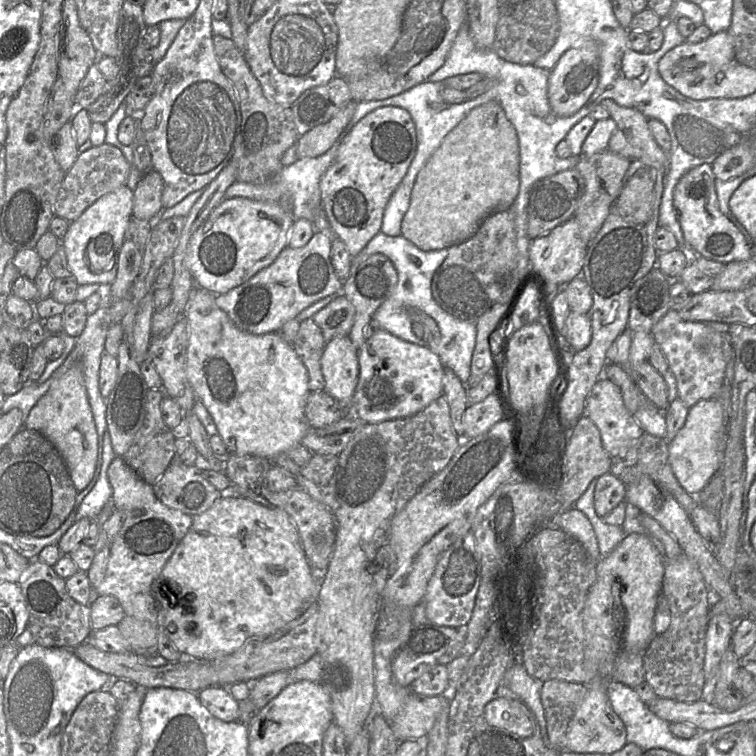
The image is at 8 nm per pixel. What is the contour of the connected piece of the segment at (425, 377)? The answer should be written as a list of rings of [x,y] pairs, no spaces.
[[[378,330],[358,348],[359,376],[349,413],[362,423],[407,418],[443,394],[444,366],[429,347],[404,341]]]

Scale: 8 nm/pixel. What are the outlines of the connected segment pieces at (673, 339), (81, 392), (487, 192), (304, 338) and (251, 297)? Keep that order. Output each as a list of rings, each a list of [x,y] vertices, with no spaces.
[[[670,309],[653,326],[651,334],[676,378],[677,396],[687,407],[700,400],[716,398],[724,382],[727,364],[733,357],[727,332],[715,331],[708,323],[685,321],[675,309]]]
[[[71,367],[39,399],[25,427],[43,434],[57,449],[78,492],[91,482],[98,459],[98,434],[80,367]]]
[[[490,101],[472,109],[417,174],[401,235],[423,251],[467,241],[486,217],[511,207],[519,192],[519,163],[518,136],[503,108]]]
[[[312,318],[300,322],[293,347],[307,369],[310,392],[325,389],[321,370],[321,357],[325,344],[322,331]]]
[[[316,231],[310,241],[303,247],[284,248],[275,261],[243,284],[230,291],[215,295],[216,304],[227,313],[234,325],[242,331],[260,335],[276,332],[284,323],[297,315],[314,302],[329,296],[342,293],[343,281],[335,274],[330,260],[332,236]]]

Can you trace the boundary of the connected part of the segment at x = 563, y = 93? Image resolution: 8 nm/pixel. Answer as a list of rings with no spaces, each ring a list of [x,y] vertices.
[[[581,45],[565,51],[551,69],[548,78],[547,98],[552,113],[559,117],[567,117],[578,111],[596,89],[599,69],[600,60],[596,45]]]

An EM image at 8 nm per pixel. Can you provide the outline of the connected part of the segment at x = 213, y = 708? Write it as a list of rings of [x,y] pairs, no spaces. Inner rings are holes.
[[[211,686],[197,693],[200,703],[216,718],[238,721],[239,702],[230,694],[228,687]]]

